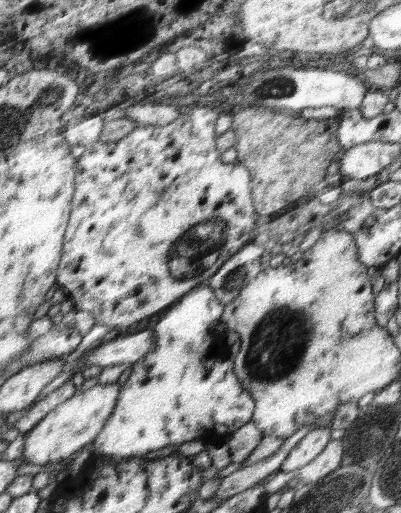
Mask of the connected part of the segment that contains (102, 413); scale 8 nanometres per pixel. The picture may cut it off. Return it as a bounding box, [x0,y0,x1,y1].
[22,383,122,466]

